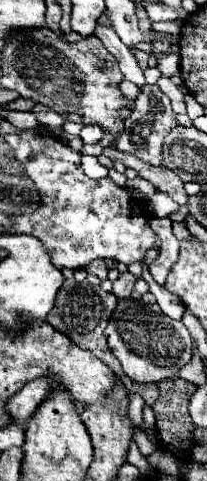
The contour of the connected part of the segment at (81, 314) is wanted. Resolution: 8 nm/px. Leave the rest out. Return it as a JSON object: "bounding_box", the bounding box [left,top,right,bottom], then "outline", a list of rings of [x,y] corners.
{"bounding_box":[47,284,159,406],"outline":[[[71,284],[71,288],[65,286],[65,288],[59,290],[59,294],[57,294],[57,298],[55,298],[55,306],[53,306],[53,310],[51,310],[47,322],[49,322],[51,326],[55,326],[59,332],[63,332],[65,336],[69,336],[79,348],[89,350],[91,354],[95,354],[101,362],[105,362],[105,364],[115,372],[115,376],[125,384],[125,388],[127,388],[129,392],[139,394],[145,404],[153,406],[159,396],[157,384],[137,384],[135,380],[131,380],[131,378],[121,370],[121,364],[117,362],[117,358],[115,358],[115,356],[111,354],[111,350],[107,348],[107,340],[105,340],[105,336],[103,336],[103,330],[105,330],[105,326],[107,326],[107,322],[109,322],[109,316],[111,316],[111,312],[115,310],[115,306],[117,306],[117,298],[115,298],[111,292],[105,292],[105,290],[101,290],[99,286],[87,286],[87,288],[85,288],[85,286],[79,286],[79,284],[77,284],[77,286]]]}

